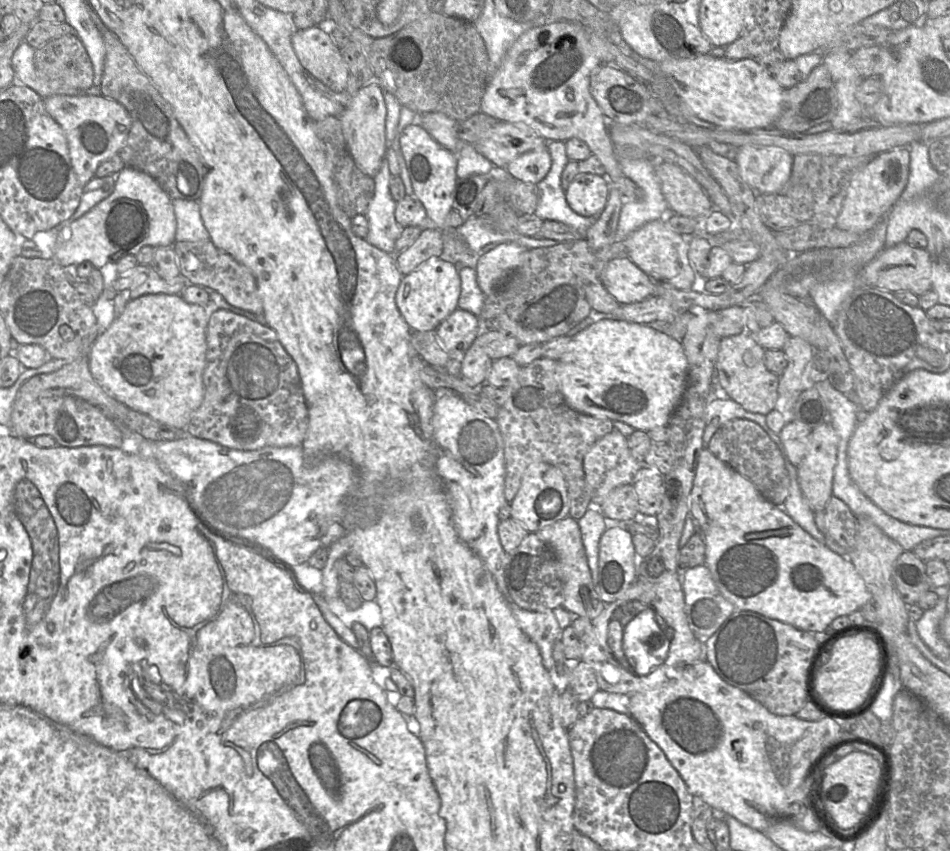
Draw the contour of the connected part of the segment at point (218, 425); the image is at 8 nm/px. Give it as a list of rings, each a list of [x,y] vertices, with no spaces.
[[[217,309],[210,312],[206,342],[204,398],[185,428],[187,434],[244,451],[302,446],[309,425],[308,408],[297,365],[278,340],[276,332],[245,316]]]

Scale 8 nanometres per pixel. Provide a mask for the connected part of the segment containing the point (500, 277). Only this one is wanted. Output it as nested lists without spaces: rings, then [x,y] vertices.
[[[502,243],[479,257],[475,270],[478,285],[485,296],[505,282],[521,263],[526,250],[517,243]]]

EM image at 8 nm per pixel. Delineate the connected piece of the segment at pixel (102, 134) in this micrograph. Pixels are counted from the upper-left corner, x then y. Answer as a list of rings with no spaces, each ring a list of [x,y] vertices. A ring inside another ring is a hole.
[[[52,95],[44,98],[44,106],[63,129],[77,179],[85,186],[102,162],[119,154],[131,126],[129,113],[120,103],[102,95]]]

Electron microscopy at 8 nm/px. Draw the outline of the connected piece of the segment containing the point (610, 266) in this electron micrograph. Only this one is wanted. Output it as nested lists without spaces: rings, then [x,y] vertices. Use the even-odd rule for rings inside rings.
[[[628,256],[610,260],[601,274],[601,282],[620,305],[641,302],[654,294],[654,281]]]

